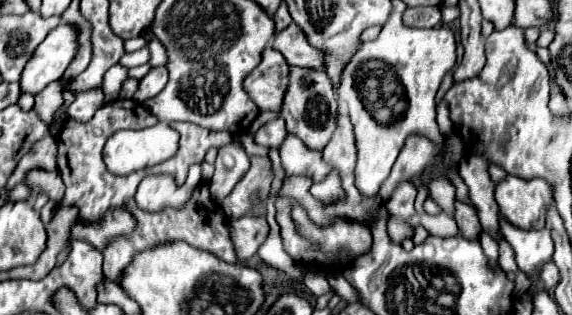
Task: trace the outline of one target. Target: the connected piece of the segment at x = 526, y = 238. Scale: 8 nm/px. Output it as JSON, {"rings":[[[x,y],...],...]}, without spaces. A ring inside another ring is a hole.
{"rings":[[[501,219],[501,231],[515,251],[519,269],[533,275],[533,285],[537,285],[541,265],[547,263],[553,255],[551,233],[547,229],[523,231],[523,229],[517,229],[509,223],[505,223],[503,219]]]}

